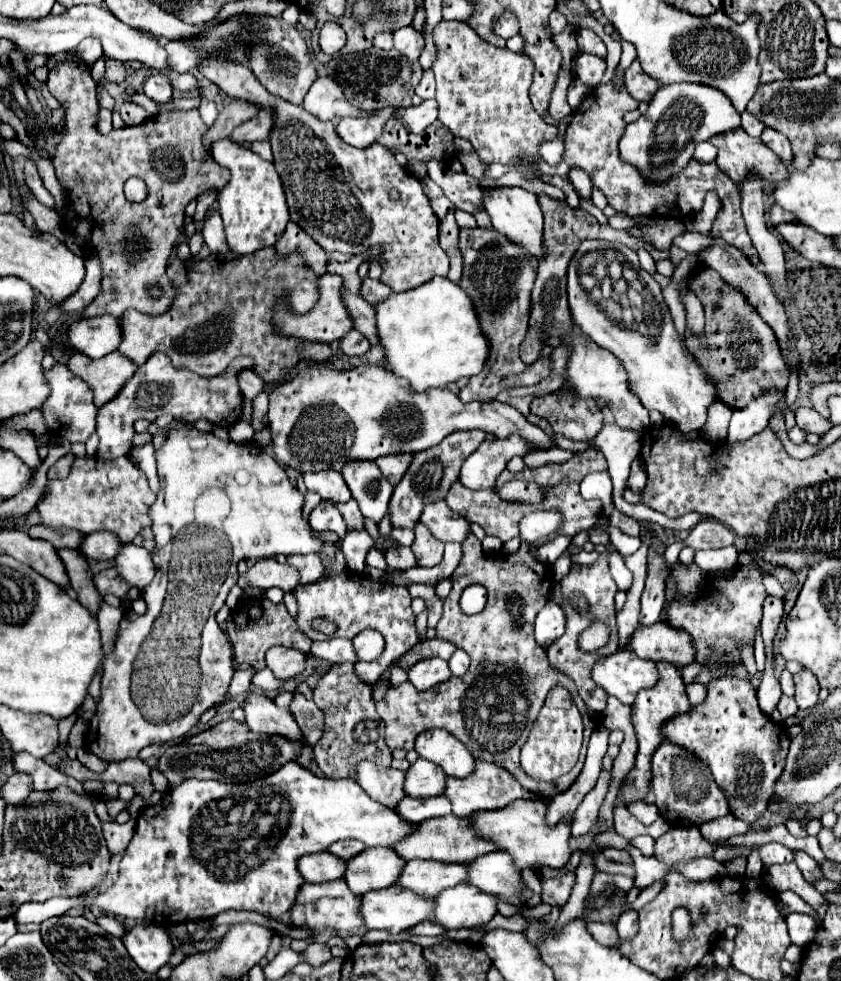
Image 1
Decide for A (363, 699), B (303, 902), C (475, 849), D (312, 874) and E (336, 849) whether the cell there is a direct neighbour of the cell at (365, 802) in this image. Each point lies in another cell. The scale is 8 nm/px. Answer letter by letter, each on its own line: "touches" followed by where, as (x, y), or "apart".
A: touches (338, 778)
B: touches (294, 898)
C: touches (403, 837)
D: touches (302, 856)
E: touches (348, 838)

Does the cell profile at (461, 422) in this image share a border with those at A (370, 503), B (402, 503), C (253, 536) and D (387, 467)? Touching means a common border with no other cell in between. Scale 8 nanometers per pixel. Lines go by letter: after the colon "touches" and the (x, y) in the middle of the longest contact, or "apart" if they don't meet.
A: touches (357, 460)
B: touches (449, 434)
C: touches (274, 456)
D: touches (393, 455)

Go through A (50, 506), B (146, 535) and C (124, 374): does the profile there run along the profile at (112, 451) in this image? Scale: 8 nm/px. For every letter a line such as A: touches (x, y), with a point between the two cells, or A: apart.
A: touches (111, 460)
B: apart
C: touches (119, 389)

